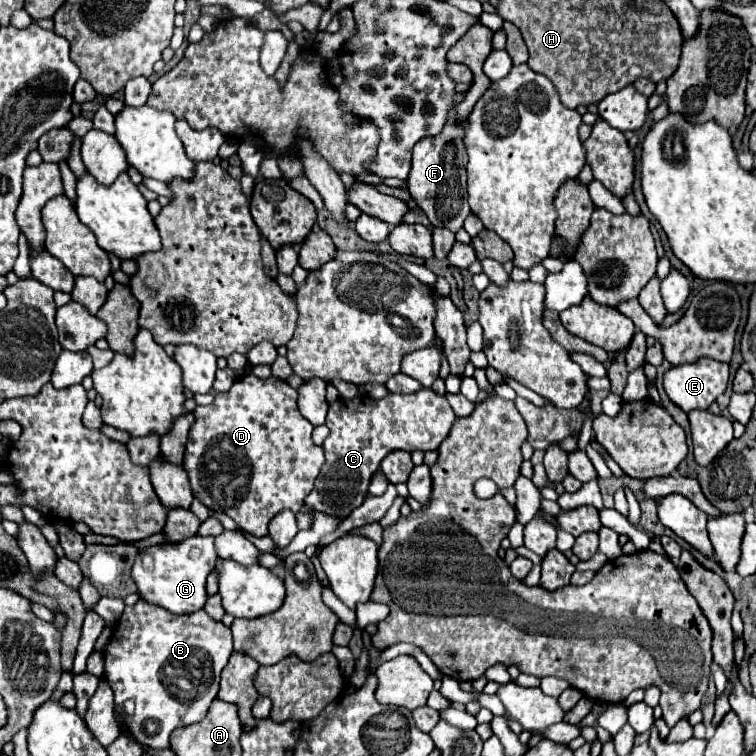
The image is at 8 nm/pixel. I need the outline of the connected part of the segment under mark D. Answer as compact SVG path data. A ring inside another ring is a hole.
M246 374L238 378L228 392L216 394L210 406L198 406L194 410L194 424L190 426L184 452L184 470L190 478L192 494L208 510L222 512L236 520L248 534L266 536L268 522L282 512L282 508L300 512L302 500L312 492L314 476L320 472L324 452L322 446L312 442L314 426L300 414L296 400L298 392L286 380L276 376L260 380L254 374Z

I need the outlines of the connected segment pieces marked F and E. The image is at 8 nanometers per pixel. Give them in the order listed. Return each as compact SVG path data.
M454 118L446 122L442 134L434 140L420 140L412 152L412 172L408 176L408 190L414 202L424 210L432 228L448 228L458 232L470 214L466 192L466 150L462 144L464 124L456 124Z
M710 358L674 366L664 374L664 390L668 398L684 412L708 410L710 404L724 394L726 384L728 364Z

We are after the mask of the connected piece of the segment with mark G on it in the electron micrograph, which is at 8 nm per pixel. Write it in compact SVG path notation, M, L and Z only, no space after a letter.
M192 536L190 540L184 540L182 544L158 544L148 548L150 554L150 568L144 566L142 554L134 562L132 578L138 586L138 594L156 604L162 606L174 614L190 614L200 610L206 604L206 578L216 566L216 548L214 538L204 536Z

